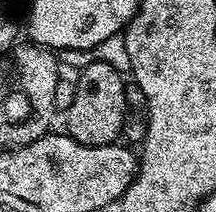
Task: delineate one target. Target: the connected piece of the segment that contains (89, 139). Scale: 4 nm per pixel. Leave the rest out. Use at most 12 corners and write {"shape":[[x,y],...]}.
{"shape":[[86,65],[74,81],[65,132],[112,145],[126,121],[115,66]]}

